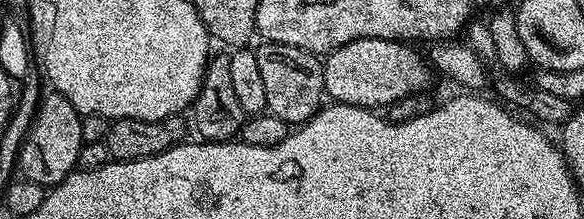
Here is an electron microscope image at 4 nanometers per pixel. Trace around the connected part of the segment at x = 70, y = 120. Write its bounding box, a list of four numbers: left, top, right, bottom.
[19,92,82,188]

